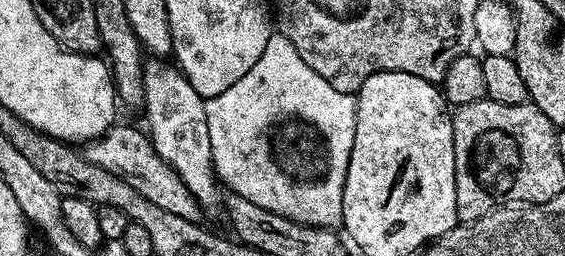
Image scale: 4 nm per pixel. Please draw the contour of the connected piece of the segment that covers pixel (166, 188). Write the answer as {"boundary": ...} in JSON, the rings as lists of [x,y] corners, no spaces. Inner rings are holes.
{"boundary":[[[115,123],[97,140],[91,140],[85,145],[84,157],[87,162],[95,163],[104,170],[118,175],[124,182],[130,183],[148,201],[154,202],[169,213],[178,214],[181,218],[197,221],[200,215],[198,199],[184,186],[184,182],[176,174],[176,170],[150,143],[150,137],[145,131],[133,128],[130,124]]]}

